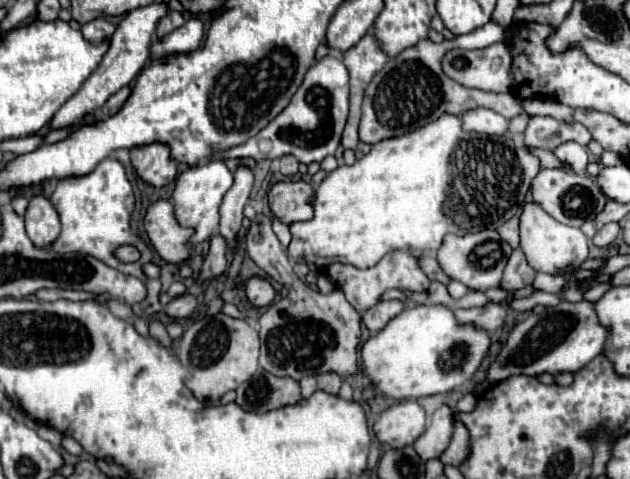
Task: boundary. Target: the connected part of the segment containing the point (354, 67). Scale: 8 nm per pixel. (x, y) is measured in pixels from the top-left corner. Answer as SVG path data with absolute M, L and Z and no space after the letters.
M365 35L355 47L343 53L343 63L349 71L349 87L351 87L351 109L349 109L349 119L343 131L341 145L345 149L355 149L359 139L357 139L357 125L359 125L359 115L361 115L361 101L363 93L373 79L377 71L383 69L387 63L387 55L381 53L377 41L373 35Z

